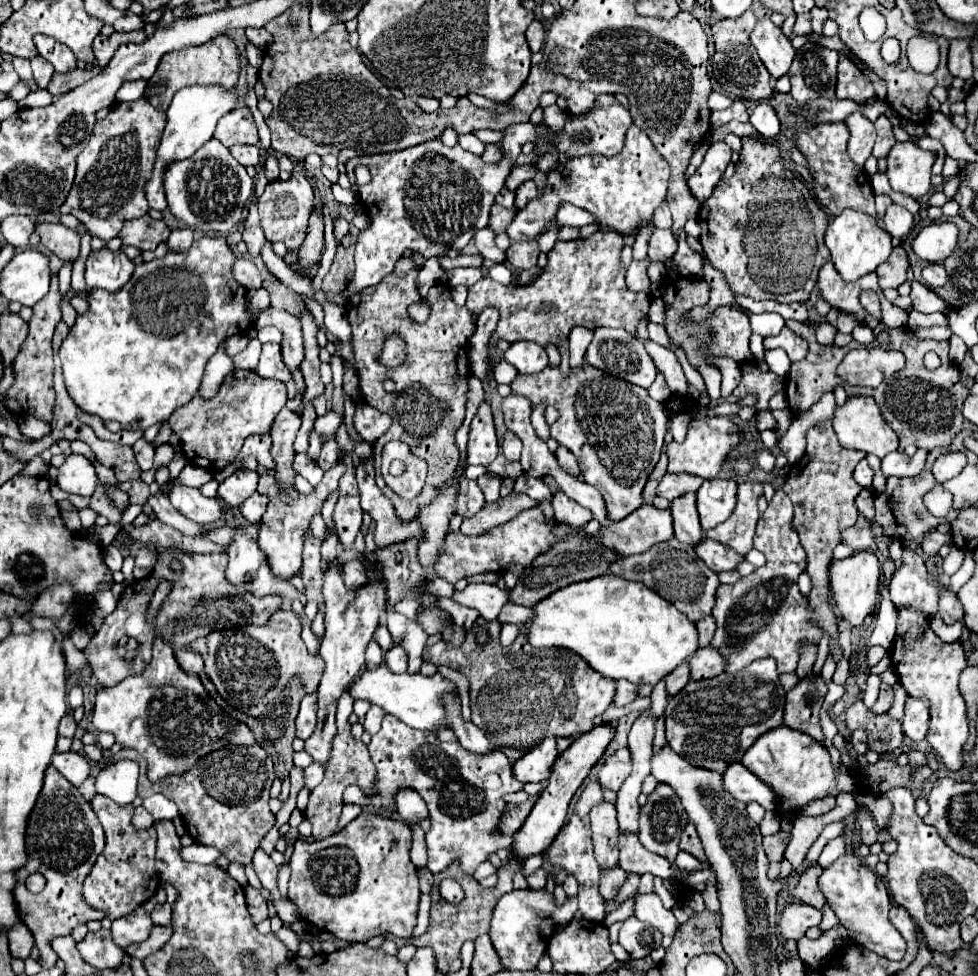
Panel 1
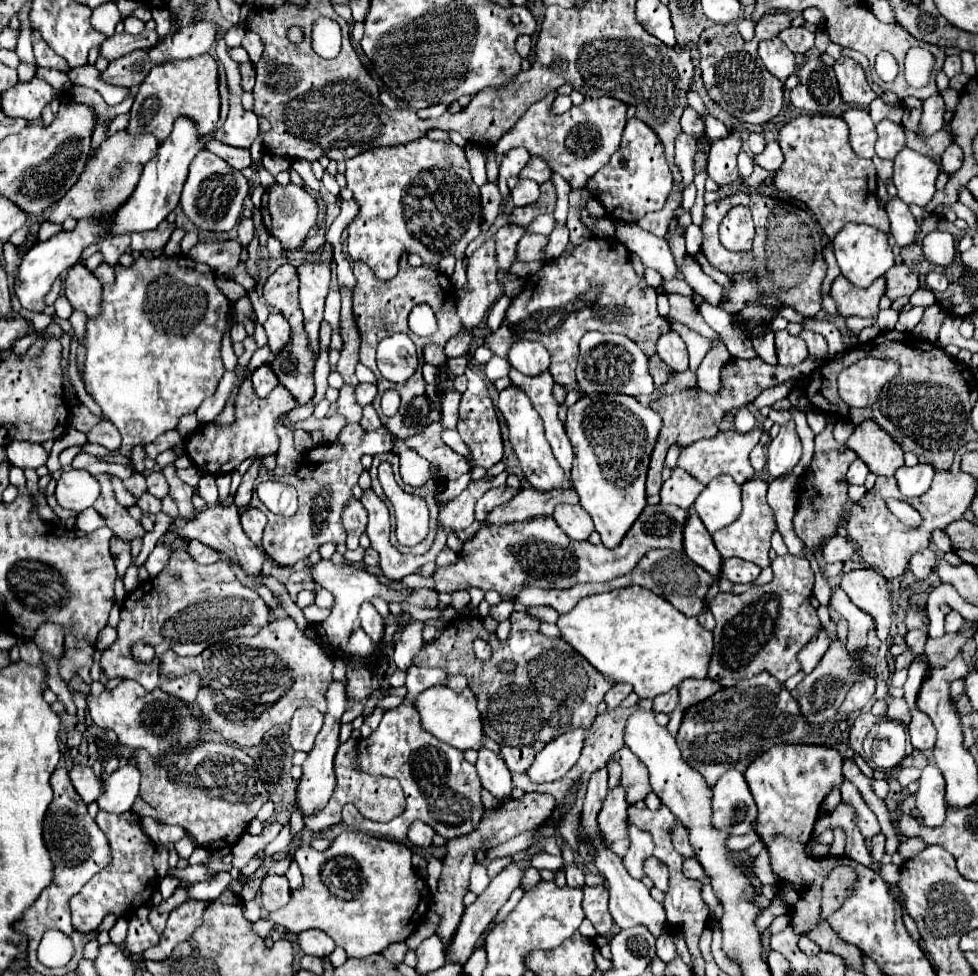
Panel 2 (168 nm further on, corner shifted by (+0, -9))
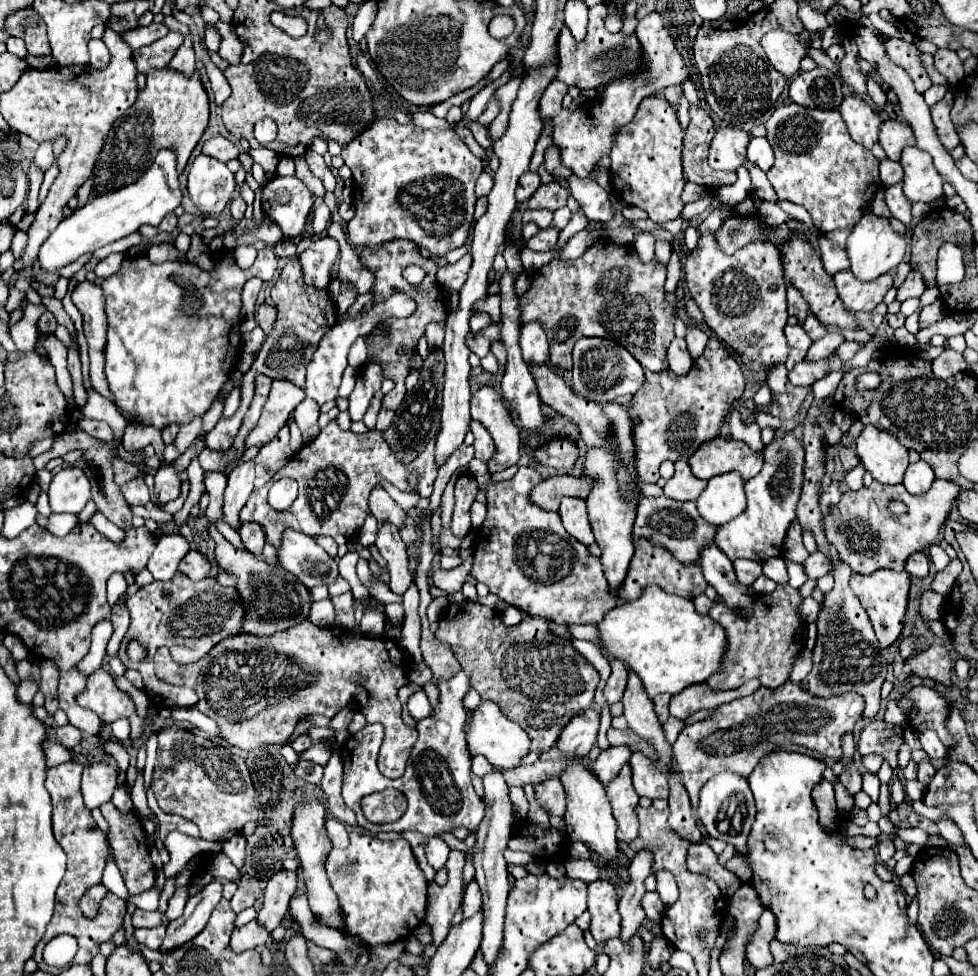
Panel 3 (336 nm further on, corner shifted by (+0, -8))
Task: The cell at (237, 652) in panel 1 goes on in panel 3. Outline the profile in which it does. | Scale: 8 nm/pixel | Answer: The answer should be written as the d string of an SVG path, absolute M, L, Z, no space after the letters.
M306 619L270 637L250 637L244 633L228 637L192 665L174 663L168 649L160 647L154 655L154 669L156 675L170 685L192 687L200 697L196 703L198 711L214 719L220 725L222 737L240 749L258 749L268 743L286 743L300 717L320 713L332 719L350 703L356 703L354 707L366 717L368 723L384 725L384 741L378 753L378 769L384 777L396 779L404 773L410 749L418 739L418 731L406 727L400 717L402 705L398 701L398 689L408 685L408 661L402 657L398 643L388 637L364 637L344 627L318 627Z

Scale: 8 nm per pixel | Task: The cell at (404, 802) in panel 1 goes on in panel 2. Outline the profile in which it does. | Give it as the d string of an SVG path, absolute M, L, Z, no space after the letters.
M412 822L410 830L408 830L408 840L410 844L416 844L416 846L430 846L434 838L434 830L430 826L426 826L424 822Z

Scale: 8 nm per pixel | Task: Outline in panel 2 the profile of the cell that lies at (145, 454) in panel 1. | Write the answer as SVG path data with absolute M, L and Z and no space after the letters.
M150 472L146 476L146 482L148 482L148 492L152 496L156 496L156 498L162 500L168 494L168 482L166 482L166 478L164 478L162 472Z

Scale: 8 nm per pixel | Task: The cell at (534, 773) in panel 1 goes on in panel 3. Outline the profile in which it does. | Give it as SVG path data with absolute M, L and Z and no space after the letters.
M586 709L574 717L562 731L558 739L558 749L562 757L586 757L596 745L600 727L600 713L596 709Z

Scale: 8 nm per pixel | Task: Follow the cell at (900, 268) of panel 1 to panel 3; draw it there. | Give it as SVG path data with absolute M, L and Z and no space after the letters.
M910 271L908 277L906 277L906 281L904 281L904 285L898 289L898 297L896 299L900 303L904 303L910 297L920 297L924 293L924 289L926 289L926 285L924 285L922 275L918 271Z

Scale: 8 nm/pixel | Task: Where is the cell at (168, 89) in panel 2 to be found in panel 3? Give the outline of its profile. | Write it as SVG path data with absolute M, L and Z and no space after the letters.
M168 67L150 69L146 87L138 91L136 103L114 121L104 139L104 147L96 159L92 175L92 191L102 195L134 183L142 173L146 173L146 169L150 169L160 149L172 149L176 153L178 173L182 173L192 149L208 125L208 115L208 95L200 83L198 71L192 77L186 77L184 73Z

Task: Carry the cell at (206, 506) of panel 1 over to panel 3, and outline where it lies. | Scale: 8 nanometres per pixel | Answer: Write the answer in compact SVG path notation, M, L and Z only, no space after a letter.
M130 423L124 431L122 444L127 452L143 449L147 445L154 445L158 457L162 457L162 453L164 453L164 443L160 439L160 431L154 427Z

